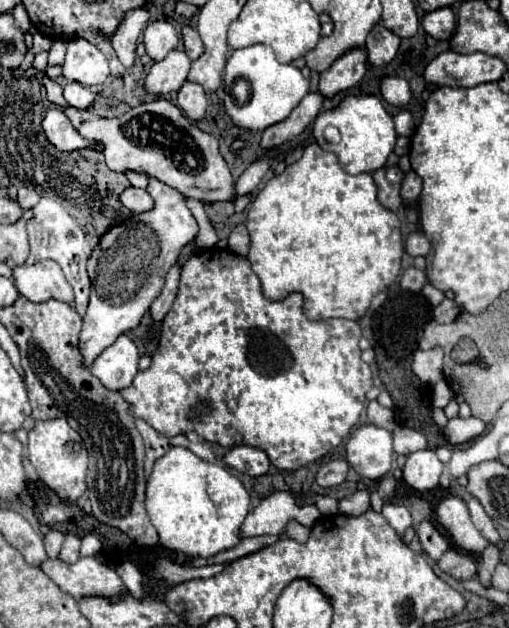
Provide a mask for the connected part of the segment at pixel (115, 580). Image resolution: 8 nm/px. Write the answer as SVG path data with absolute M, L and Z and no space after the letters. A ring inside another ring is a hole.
M81 557L73 565L63 563L61 559L45 559L39 567L53 583L75 599L85 595L103 595L115 599L121 591L125 591L117 571L97 563L95 557Z

